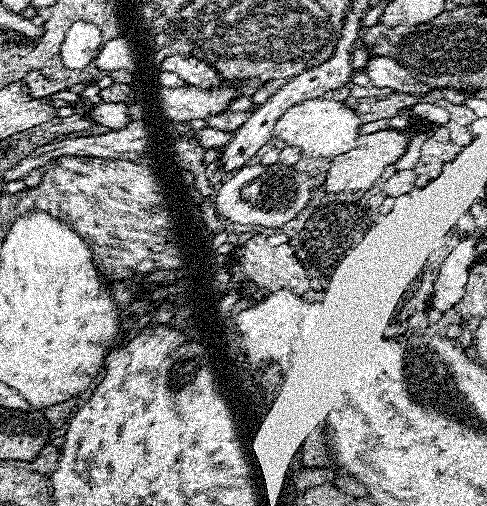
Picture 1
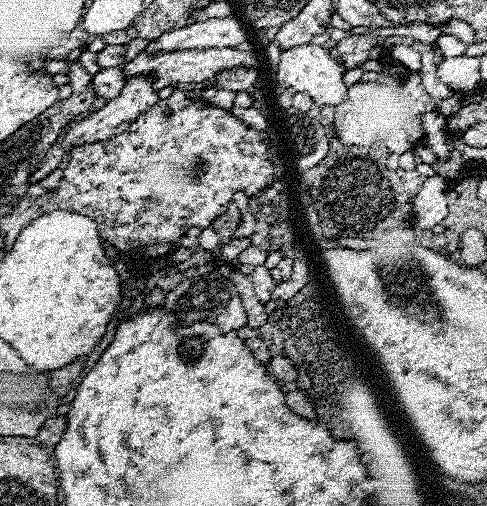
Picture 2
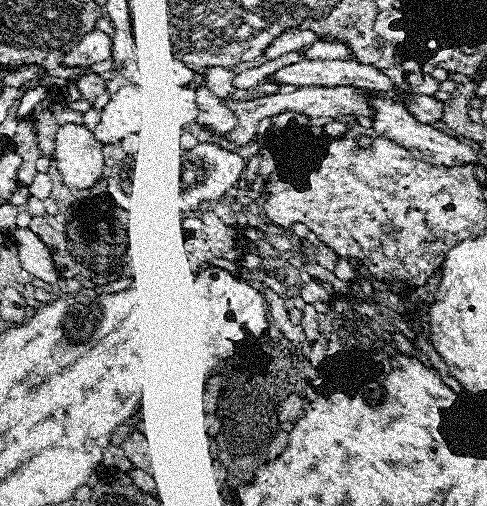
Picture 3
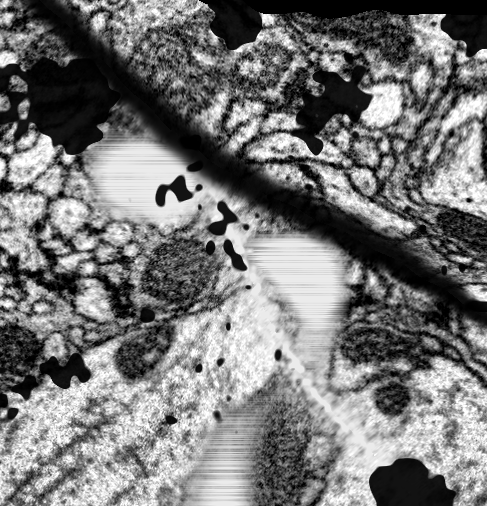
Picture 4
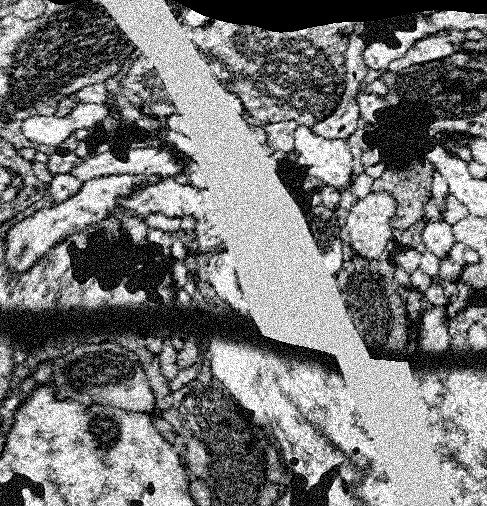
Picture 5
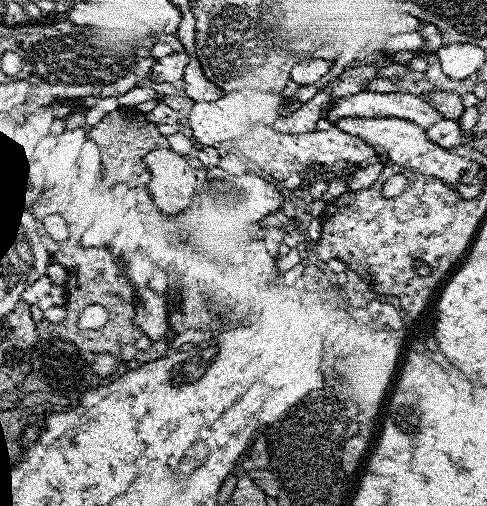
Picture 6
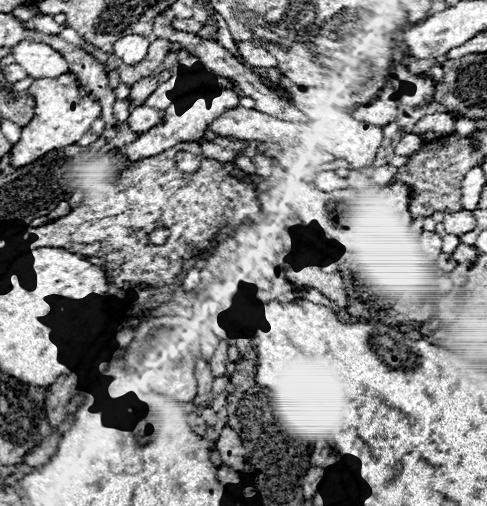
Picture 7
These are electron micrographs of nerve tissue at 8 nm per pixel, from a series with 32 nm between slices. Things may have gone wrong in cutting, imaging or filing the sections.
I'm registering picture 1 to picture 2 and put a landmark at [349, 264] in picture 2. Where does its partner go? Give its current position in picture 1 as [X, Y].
[380, 350]

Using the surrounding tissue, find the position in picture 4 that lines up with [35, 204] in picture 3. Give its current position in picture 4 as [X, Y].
[108, 250]

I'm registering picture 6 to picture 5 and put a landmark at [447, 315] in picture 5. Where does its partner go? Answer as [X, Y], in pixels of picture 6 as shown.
[133, 297]

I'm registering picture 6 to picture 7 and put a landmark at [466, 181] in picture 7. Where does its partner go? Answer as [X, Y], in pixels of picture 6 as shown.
[94, 156]

